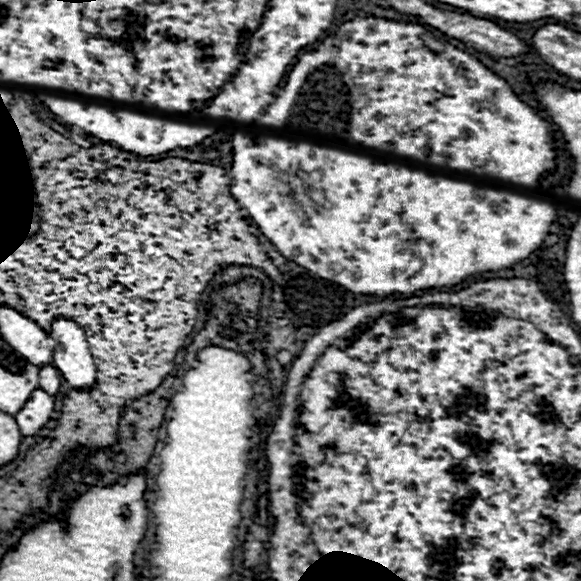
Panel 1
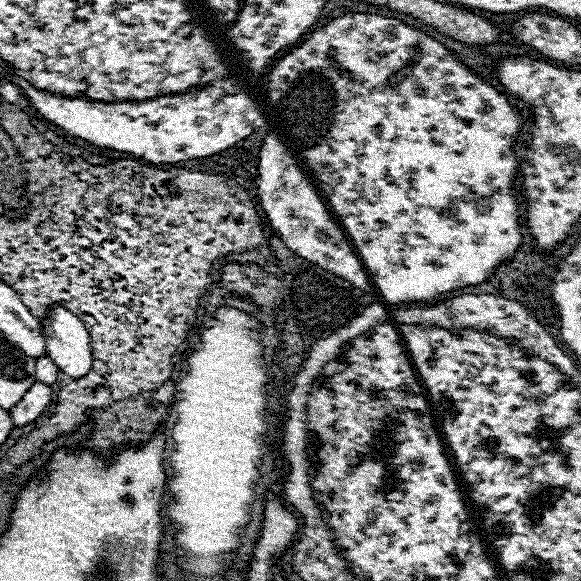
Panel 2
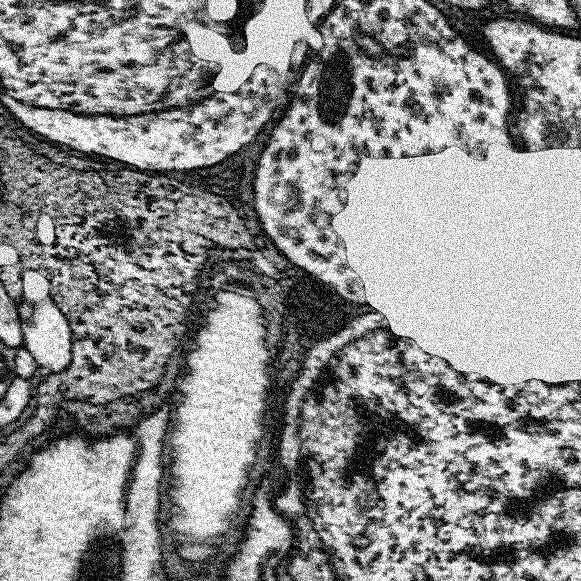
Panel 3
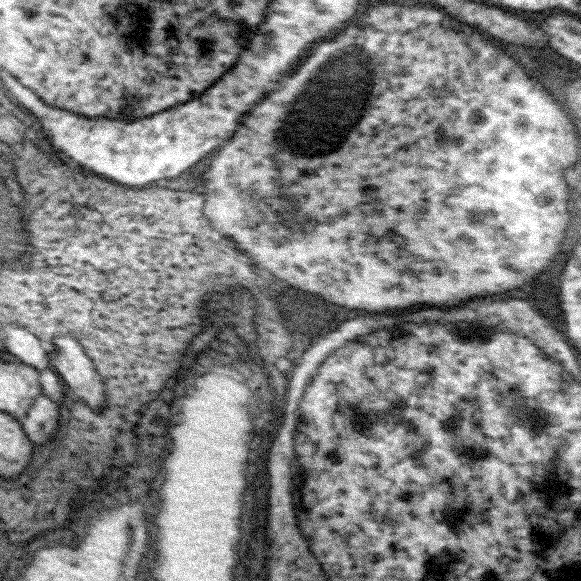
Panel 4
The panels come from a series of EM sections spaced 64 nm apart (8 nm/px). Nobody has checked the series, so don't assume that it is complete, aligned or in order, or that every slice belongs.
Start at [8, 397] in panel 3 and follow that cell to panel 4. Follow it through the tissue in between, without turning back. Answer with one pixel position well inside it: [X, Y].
[41, 420]

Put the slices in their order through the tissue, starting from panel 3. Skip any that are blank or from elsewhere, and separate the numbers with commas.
3, 2, 1, 4

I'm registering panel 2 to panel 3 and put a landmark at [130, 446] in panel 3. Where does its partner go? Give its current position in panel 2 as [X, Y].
[136, 440]

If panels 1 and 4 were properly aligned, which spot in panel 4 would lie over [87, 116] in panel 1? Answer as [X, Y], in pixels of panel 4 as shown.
[84, 151]

